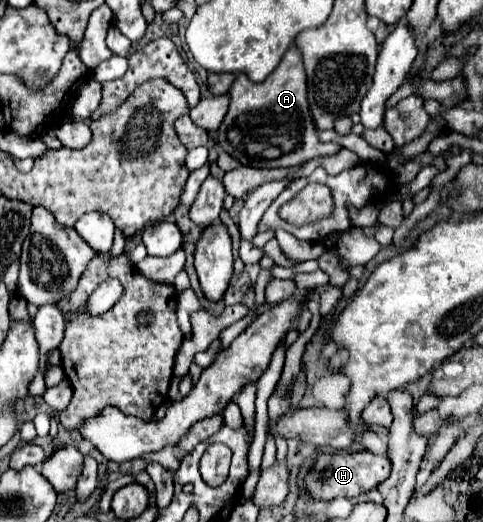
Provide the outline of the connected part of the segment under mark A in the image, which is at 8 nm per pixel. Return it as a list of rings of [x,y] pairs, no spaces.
[[[291,47],[283,55],[283,61],[263,83],[253,83],[245,75],[237,75],[229,89],[229,99],[229,111],[217,129],[217,137],[221,149],[241,161],[241,165],[259,169],[295,167],[315,157],[335,155],[341,149],[339,143],[321,145],[317,139],[319,133],[313,125],[307,105],[307,79],[303,59],[297,47]]]

